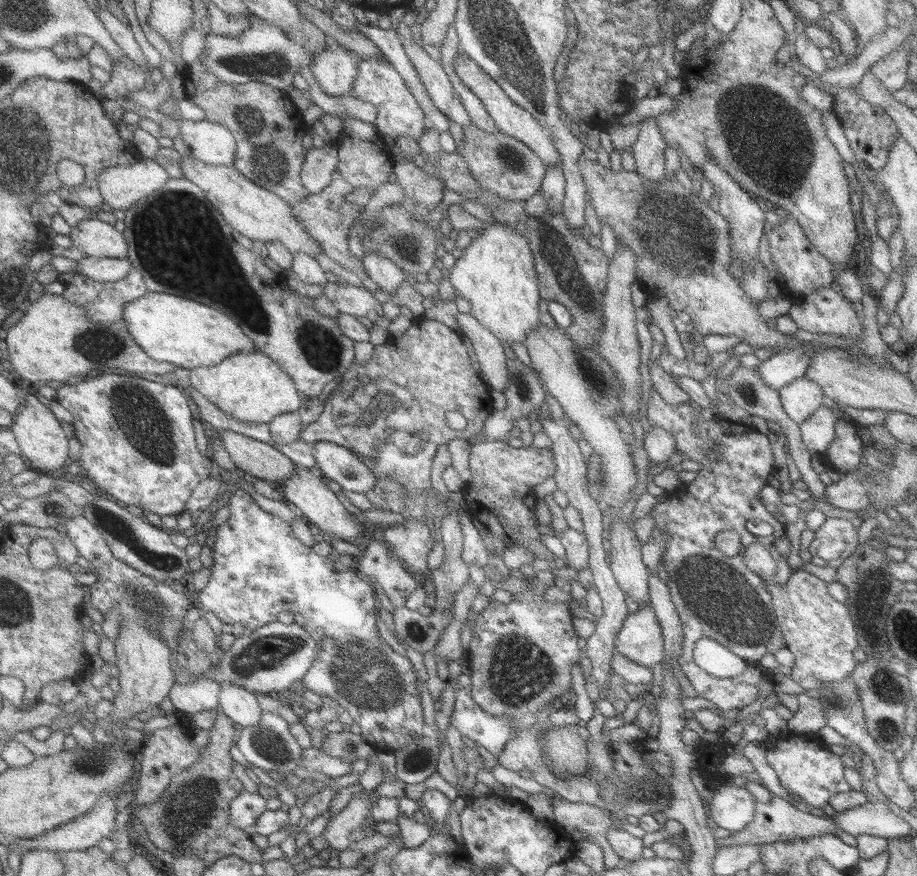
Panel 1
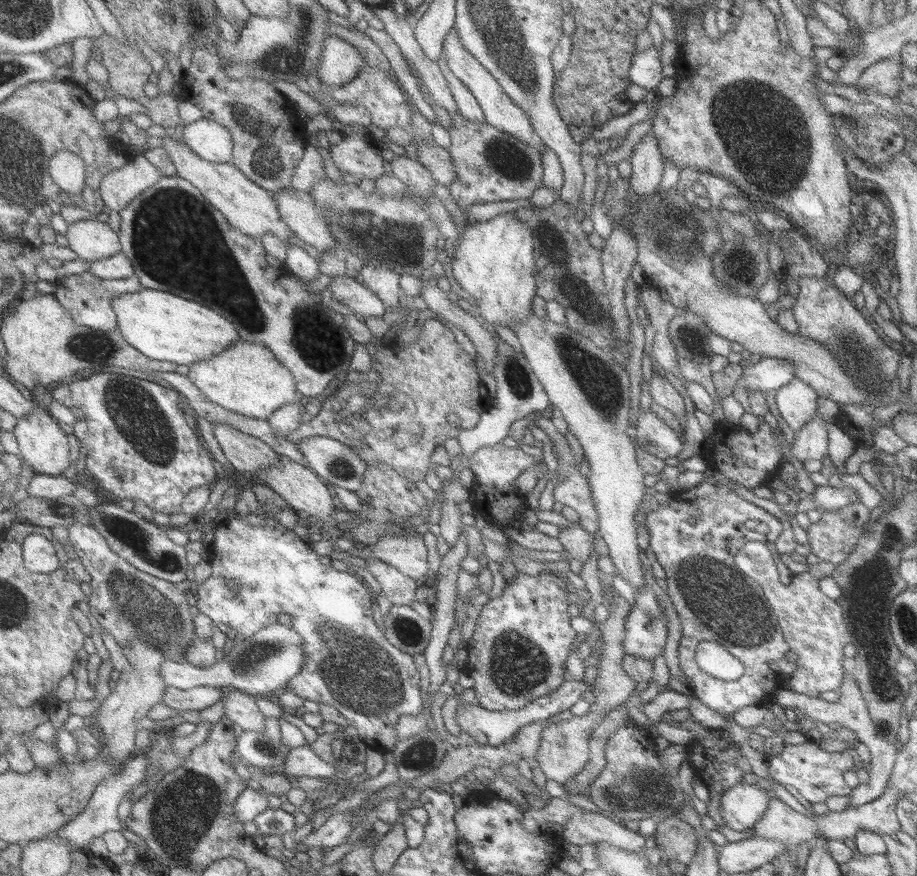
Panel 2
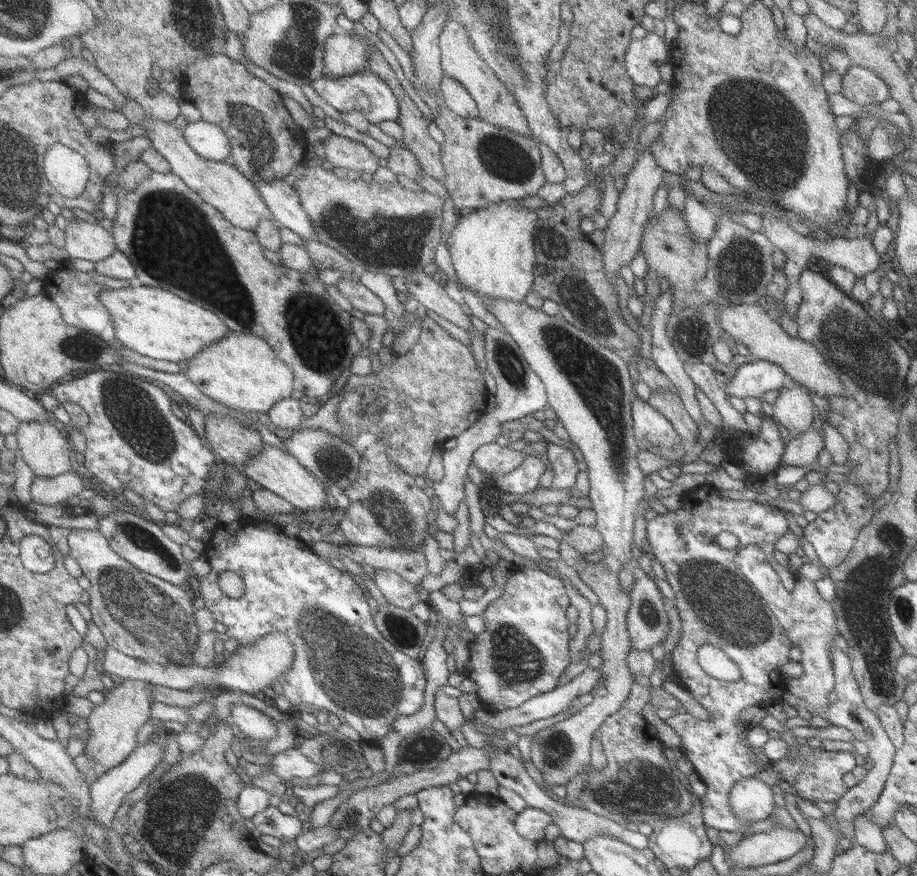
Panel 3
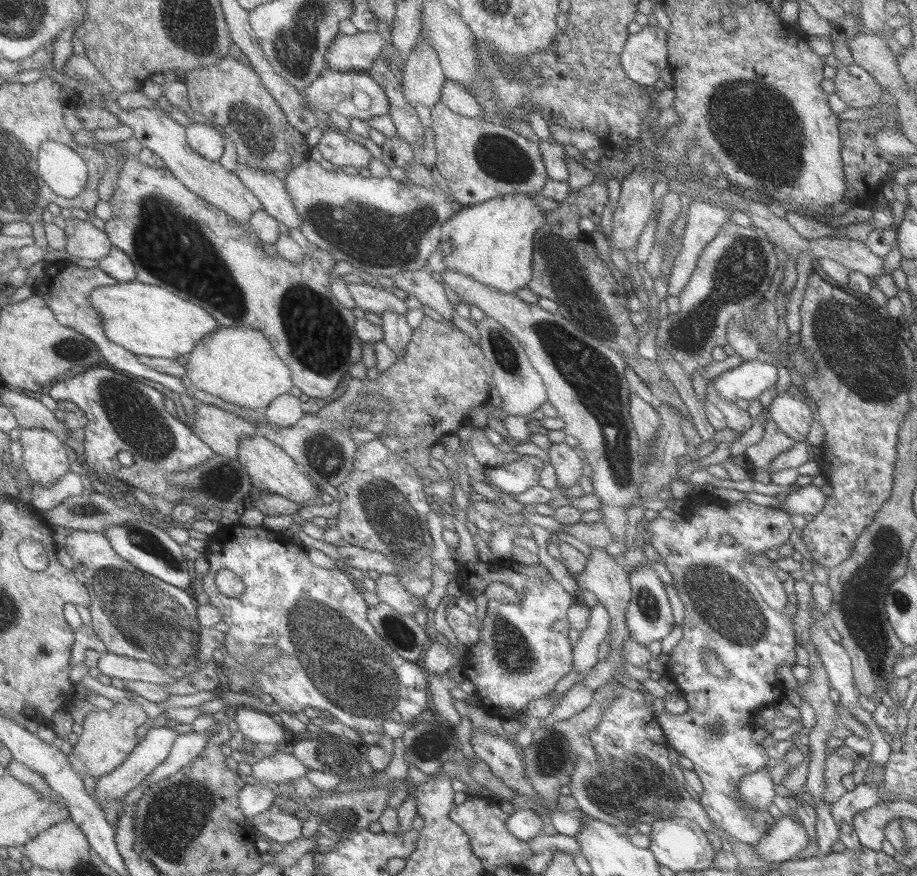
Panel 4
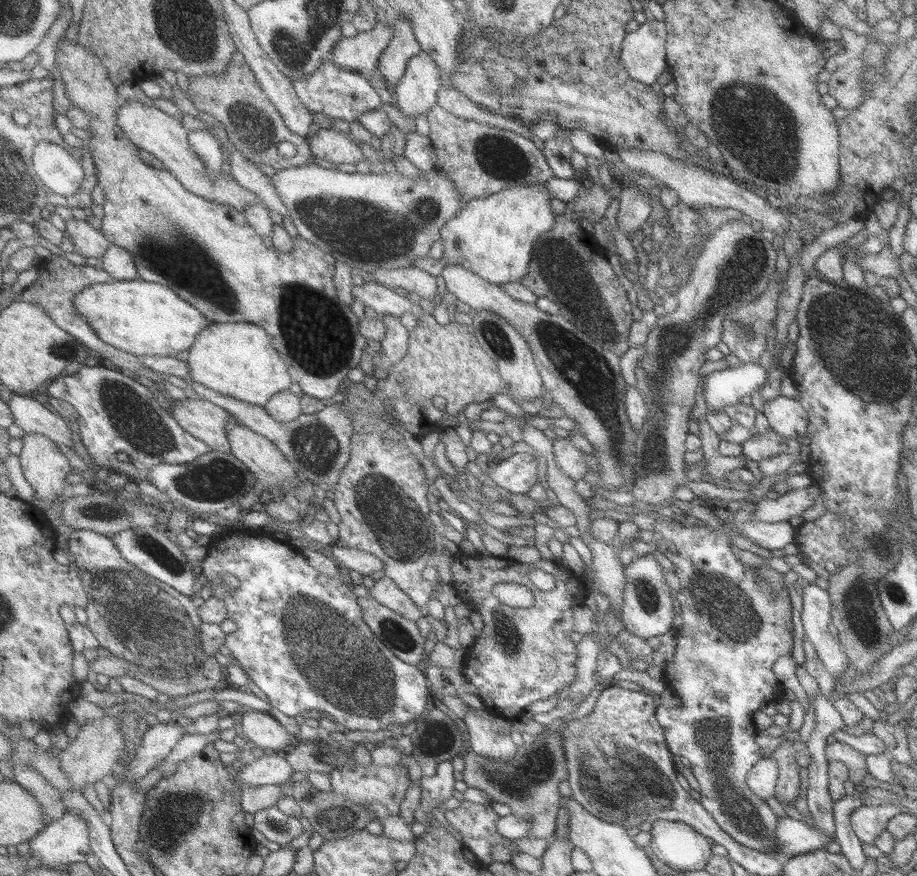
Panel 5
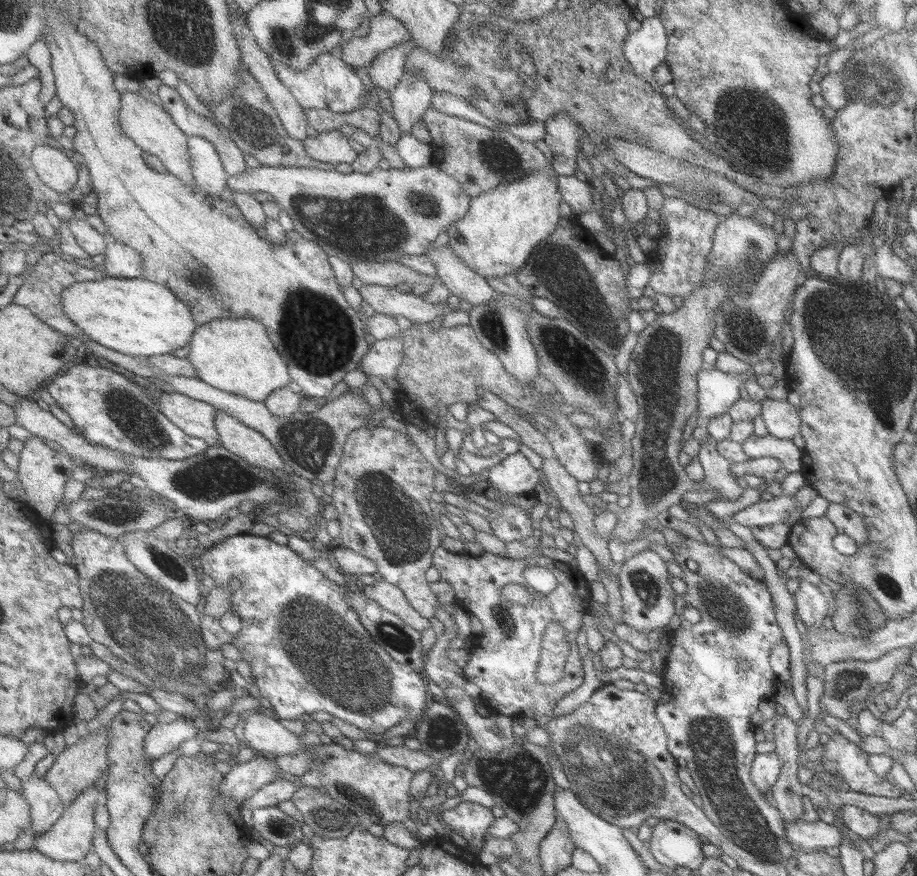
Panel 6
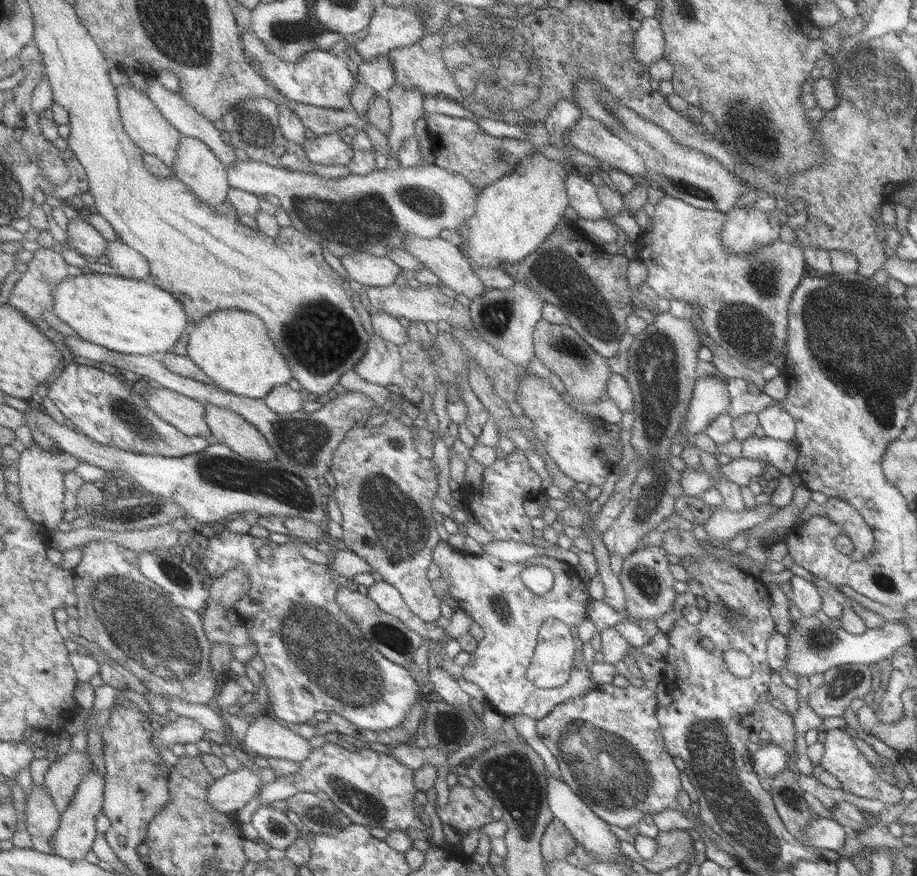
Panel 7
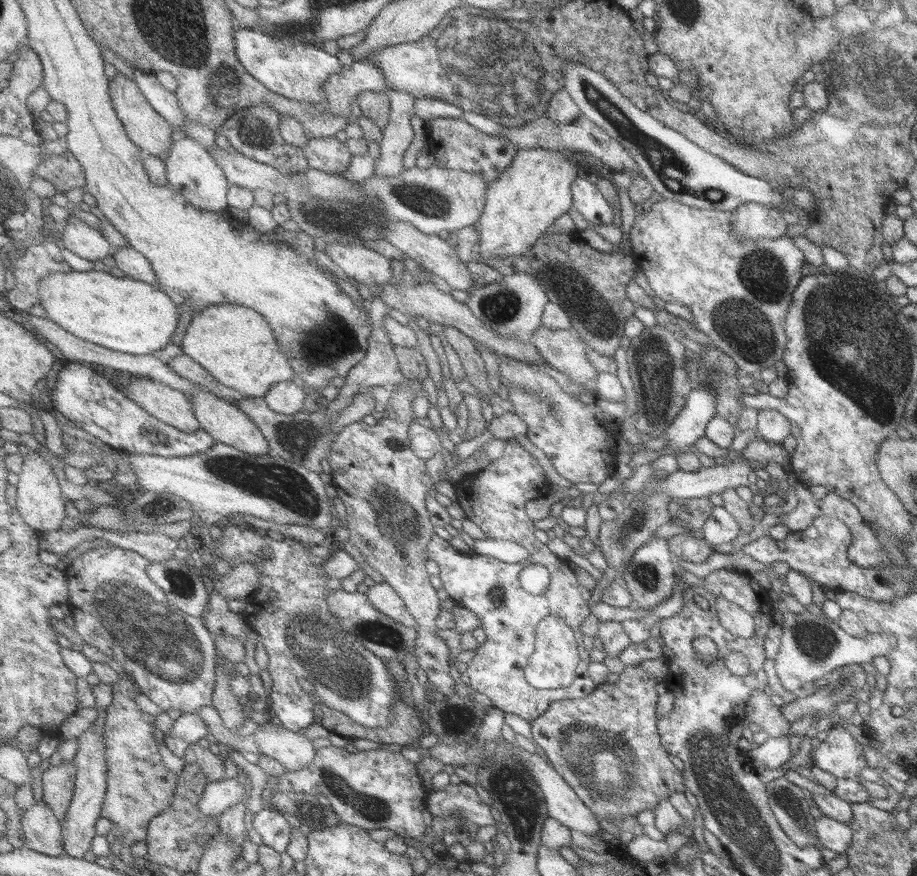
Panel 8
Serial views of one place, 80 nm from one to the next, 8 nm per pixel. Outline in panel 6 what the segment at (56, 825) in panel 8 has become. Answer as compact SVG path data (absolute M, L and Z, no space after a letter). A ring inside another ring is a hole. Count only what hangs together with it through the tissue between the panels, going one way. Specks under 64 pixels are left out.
M32 773L27 780L21 781L22 793L31 805L33 833L47 832L61 816L71 802L65 802L59 793L49 784L43 775Z

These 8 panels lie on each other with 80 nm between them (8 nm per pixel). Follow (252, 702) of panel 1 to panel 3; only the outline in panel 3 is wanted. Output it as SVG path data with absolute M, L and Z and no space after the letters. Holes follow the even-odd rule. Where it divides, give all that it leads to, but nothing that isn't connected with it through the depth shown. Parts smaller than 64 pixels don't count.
M236 703L228 709L228 714L228 718L235 723L245 738L269 742L277 737L275 720L253 706Z

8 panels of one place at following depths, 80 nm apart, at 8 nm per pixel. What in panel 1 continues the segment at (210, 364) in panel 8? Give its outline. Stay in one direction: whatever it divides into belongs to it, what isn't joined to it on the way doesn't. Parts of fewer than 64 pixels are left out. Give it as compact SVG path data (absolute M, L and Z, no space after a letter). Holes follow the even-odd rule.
M258 349L226 358L217 366L191 369L189 378L190 384L205 398L245 424L269 424L283 414L298 412L303 402L291 375Z

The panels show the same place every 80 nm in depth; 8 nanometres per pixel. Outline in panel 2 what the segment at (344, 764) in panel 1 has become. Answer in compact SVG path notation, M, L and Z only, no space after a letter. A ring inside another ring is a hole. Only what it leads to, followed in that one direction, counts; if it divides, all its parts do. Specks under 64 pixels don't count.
M309 745L293 749L284 766L285 775L292 782L298 776L311 776L329 781L338 771L333 765L319 757Z

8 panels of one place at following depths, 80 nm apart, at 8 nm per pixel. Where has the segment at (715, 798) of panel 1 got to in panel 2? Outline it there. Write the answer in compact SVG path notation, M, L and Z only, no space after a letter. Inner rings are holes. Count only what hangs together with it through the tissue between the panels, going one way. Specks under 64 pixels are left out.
M737 783L721 796L721 815L729 830L741 832L752 828L763 814L771 794L757 785Z

